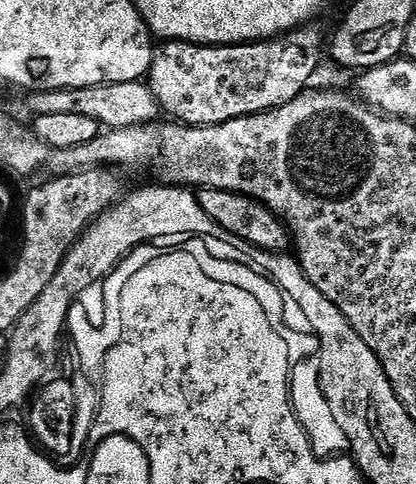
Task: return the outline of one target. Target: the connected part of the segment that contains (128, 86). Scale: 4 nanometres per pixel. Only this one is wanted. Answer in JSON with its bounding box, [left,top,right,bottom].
[29,82,159,129]

